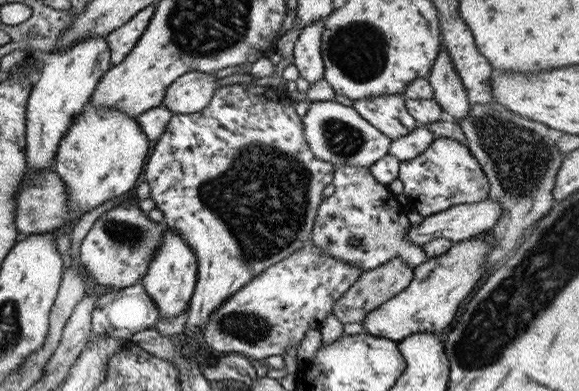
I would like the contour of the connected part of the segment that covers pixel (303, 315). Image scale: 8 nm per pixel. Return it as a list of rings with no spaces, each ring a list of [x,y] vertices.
[[[310,240],[297,252],[285,257],[252,277],[243,287],[230,295],[219,307],[212,311],[200,331],[203,341],[218,352],[240,353],[252,361],[265,359],[271,355],[281,355],[285,347],[295,345],[303,338],[307,329],[319,327],[322,319],[332,311],[333,304],[347,291],[347,288],[361,275],[363,267],[351,262],[329,258]]]

